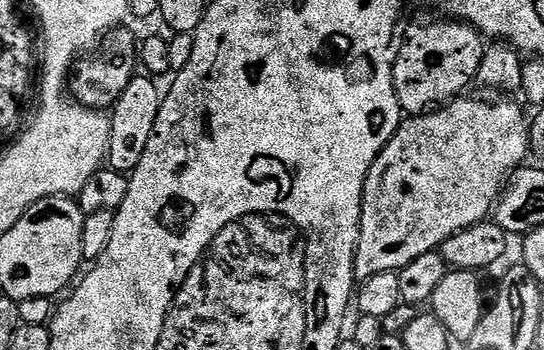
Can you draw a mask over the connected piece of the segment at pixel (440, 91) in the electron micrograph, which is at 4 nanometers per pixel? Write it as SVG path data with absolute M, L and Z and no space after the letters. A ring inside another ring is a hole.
M437 19L441 21L421 21L405 33L405 42L396 46L397 58L393 64L393 86L399 99L402 114L420 115L430 112L464 94L469 84L477 81L479 63L487 48L486 38L474 25L456 19Z

